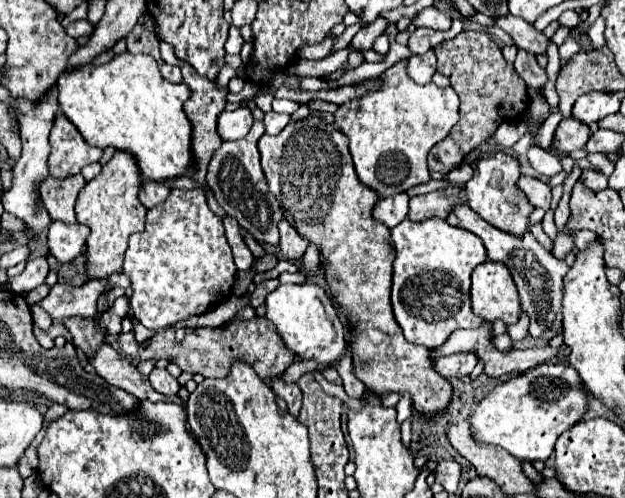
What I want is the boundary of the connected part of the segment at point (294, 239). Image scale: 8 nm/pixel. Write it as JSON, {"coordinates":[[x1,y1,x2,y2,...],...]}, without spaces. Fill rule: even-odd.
{"coordinates":[[280,221,278,223,280,229,280,253,284,257,302,257,304,251,308,249,310,241,304,239,294,227,290,227,288,221]]}

